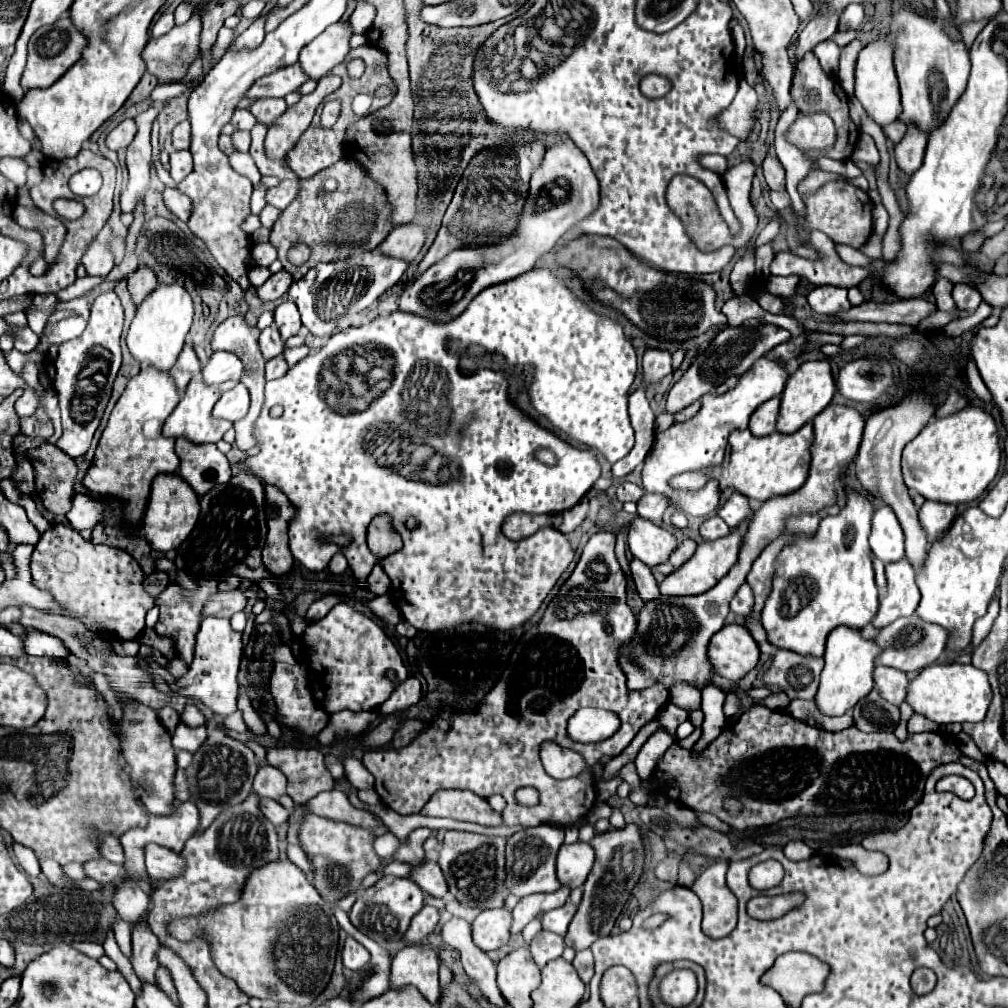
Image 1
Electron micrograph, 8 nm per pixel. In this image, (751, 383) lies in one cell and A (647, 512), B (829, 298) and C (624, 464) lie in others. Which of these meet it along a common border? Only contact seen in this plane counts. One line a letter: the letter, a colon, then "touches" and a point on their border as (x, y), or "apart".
A: touches (660, 495)
B: apart
C: touches (650, 449)

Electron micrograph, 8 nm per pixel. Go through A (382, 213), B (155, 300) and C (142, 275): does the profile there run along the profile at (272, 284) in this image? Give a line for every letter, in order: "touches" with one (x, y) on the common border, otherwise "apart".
A: touches (290, 273)
B: apart
C: apart

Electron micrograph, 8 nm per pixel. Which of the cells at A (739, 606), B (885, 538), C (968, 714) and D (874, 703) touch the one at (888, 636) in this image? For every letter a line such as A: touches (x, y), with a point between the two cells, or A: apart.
A: apart
B: apart
C: touches (924, 668)
D: apart

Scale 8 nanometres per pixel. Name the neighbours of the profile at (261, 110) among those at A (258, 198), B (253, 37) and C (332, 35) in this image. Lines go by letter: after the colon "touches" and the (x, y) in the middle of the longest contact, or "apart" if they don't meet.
A: apart
B: apart
C: apart

